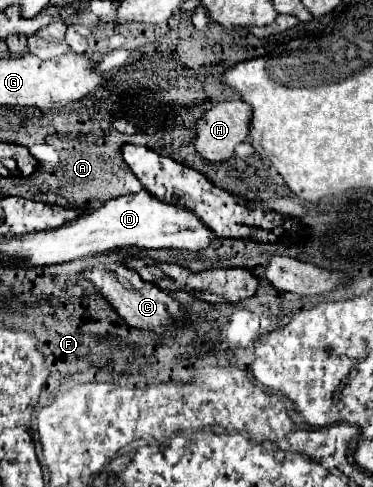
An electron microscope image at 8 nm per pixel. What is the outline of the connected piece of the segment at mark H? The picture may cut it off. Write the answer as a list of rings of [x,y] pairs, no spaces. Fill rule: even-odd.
[[[240,98],[220,102],[196,124],[196,150],[210,162],[224,162],[234,154],[236,144],[248,138],[252,106]]]

